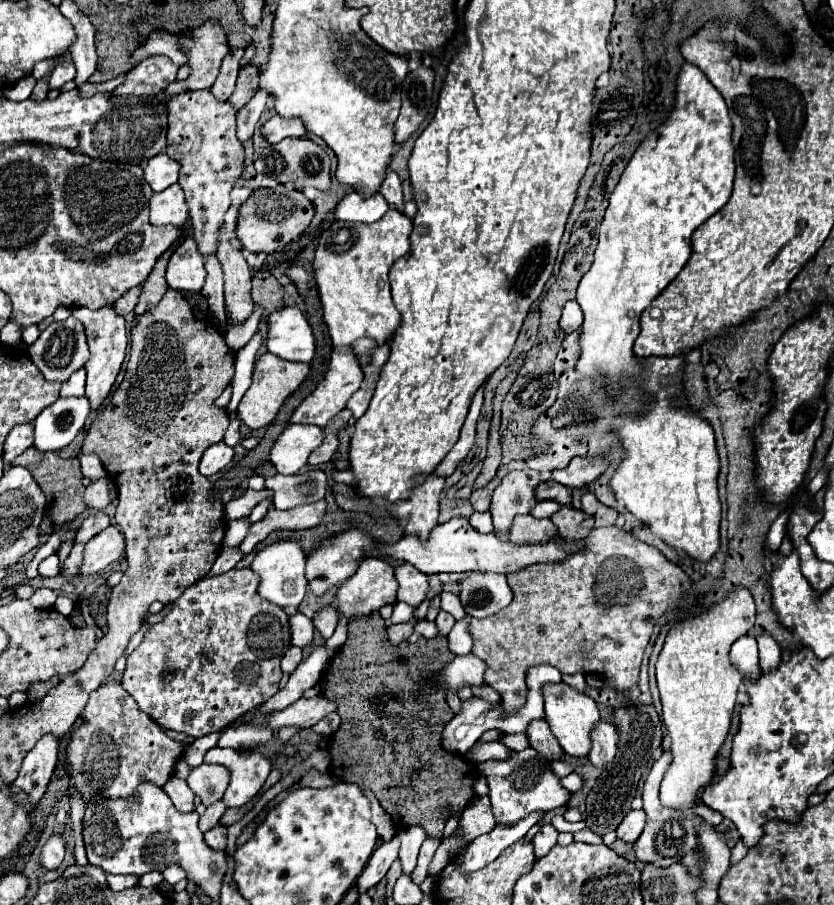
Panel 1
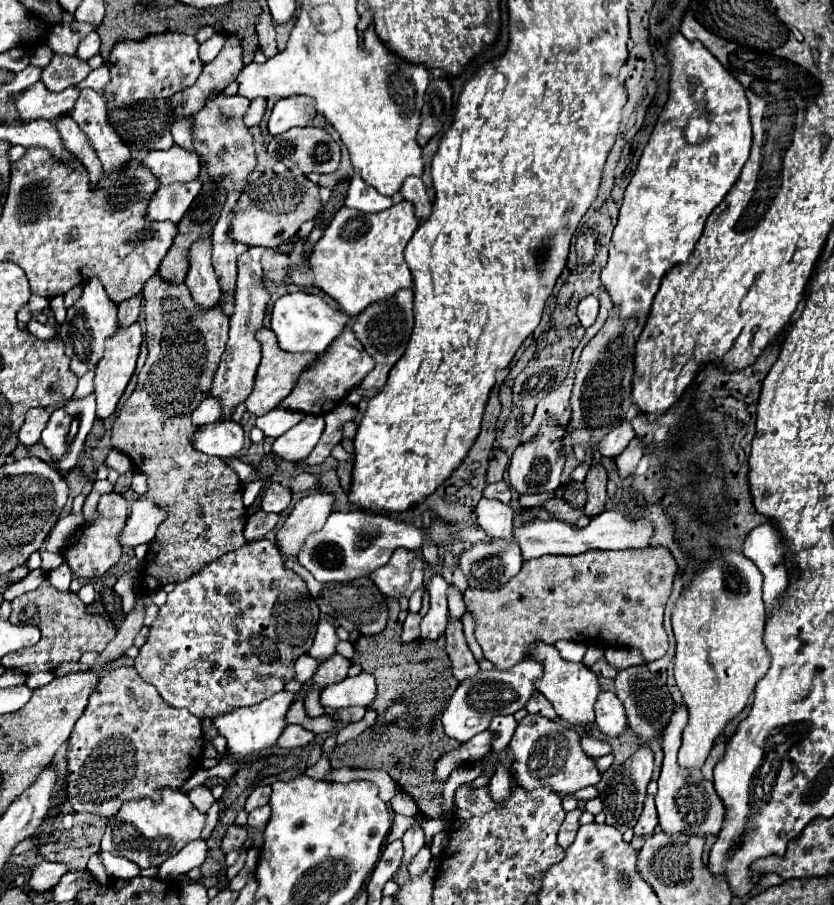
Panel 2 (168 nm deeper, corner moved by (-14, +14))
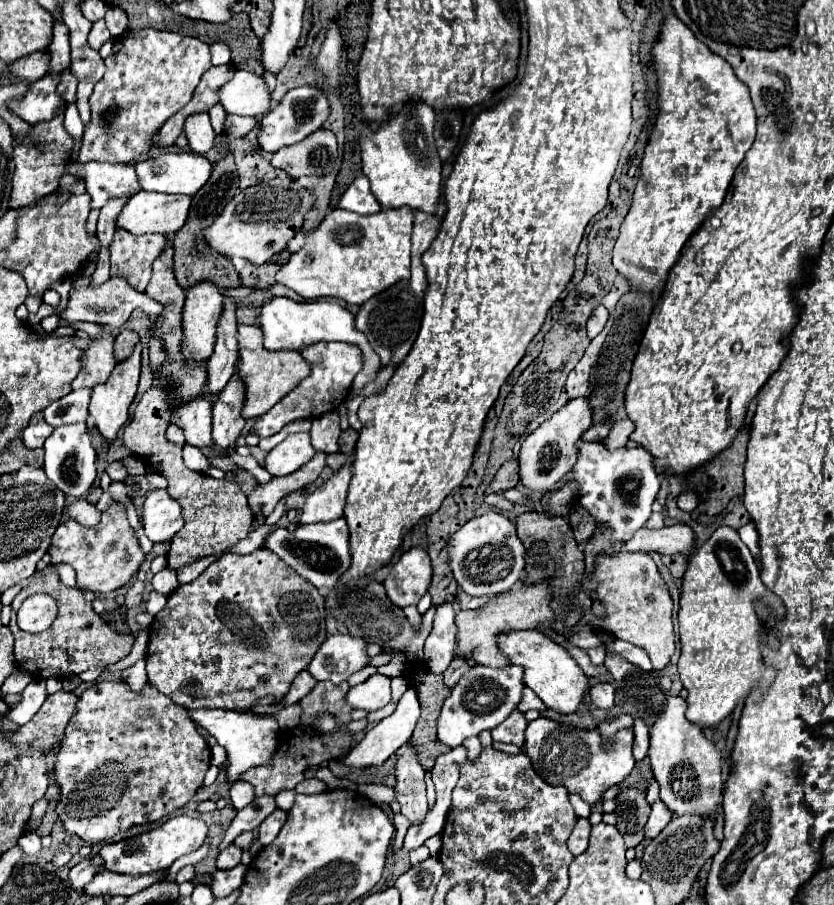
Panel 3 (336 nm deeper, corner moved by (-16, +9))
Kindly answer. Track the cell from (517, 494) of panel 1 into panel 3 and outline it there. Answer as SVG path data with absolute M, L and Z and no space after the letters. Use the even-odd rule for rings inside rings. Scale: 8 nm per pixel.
M580 396L570 400L558 412L552 414L544 424L540 424L532 434L526 436L520 450L520 482L528 490L550 490L554 488L576 464L576 440L592 424L590 400Z

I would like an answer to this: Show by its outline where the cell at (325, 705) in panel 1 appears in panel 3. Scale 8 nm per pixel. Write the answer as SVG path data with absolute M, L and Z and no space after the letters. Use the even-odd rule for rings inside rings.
M374 674L366 682L350 688L346 702L352 708L364 708L368 712L378 710L386 706L392 700L392 690L390 690L390 678L384 674Z

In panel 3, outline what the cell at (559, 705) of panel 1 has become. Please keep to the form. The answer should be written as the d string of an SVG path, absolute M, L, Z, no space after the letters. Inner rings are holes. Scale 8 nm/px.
M508 630L498 634L498 648L510 664L524 668L524 684L532 688L548 708L568 714L580 706L588 688L588 678L560 644L552 642L540 630Z

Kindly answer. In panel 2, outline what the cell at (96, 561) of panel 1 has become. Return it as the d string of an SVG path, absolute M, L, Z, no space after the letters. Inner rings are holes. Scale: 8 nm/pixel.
M136 501L132 505L132 513L126 519L126 525L120 533L122 547L136 547L142 543L150 543L158 525L164 521L166 511L150 501Z

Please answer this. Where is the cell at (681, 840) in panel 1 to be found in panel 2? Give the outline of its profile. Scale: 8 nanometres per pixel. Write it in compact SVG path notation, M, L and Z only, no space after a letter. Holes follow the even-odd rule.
M680 705L676 713L672 715L668 727L664 729L662 735L662 749L664 749L664 763L662 763L662 773L658 779L658 793L656 793L656 809L658 809L658 827L666 835L676 835L676 833L690 833L690 835L718 835L724 825L724 803L718 797L712 781L702 779L700 769L680 769L676 763L676 755L680 749L680 737L686 727L688 713L686 707Z

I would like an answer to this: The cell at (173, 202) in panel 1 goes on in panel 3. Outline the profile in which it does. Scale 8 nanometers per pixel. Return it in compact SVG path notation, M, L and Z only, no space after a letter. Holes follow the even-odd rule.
M140 192L126 202L116 218L116 228L132 234L174 234L186 222L190 200L190 196Z

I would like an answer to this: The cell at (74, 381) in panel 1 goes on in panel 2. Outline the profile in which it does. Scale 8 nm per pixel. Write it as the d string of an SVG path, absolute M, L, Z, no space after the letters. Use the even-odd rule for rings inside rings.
M90 369L90 373L86 373L84 377L80 377L80 381L78 381L78 387L76 387L76 393L74 393L74 397L76 397L76 399L80 399L80 397L86 397L88 393L92 393L92 389L94 389L94 385L92 385L92 379L94 379L94 369Z

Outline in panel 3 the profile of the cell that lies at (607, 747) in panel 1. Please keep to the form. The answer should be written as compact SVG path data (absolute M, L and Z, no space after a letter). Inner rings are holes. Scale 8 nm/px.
M598 682L590 688L592 702L602 708L602 710L612 710L614 708L614 688L608 682Z

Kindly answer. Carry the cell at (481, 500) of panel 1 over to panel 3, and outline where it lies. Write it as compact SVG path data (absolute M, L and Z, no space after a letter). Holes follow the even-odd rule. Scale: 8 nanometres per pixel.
M502 494L488 496L488 498L486 498L486 502L488 502L490 506L494 506L496 510L500 510L500 512L512 512L512 510L514 510L514 504L512 504L512 502L508 502Z

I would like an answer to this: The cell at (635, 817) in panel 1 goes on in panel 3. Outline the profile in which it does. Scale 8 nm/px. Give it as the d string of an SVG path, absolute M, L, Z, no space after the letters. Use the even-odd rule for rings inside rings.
M656 800L652 804L652 812L646 824L646 838L656 838L668 826L670 820L672 820L672 812L664 806L662 800Z

